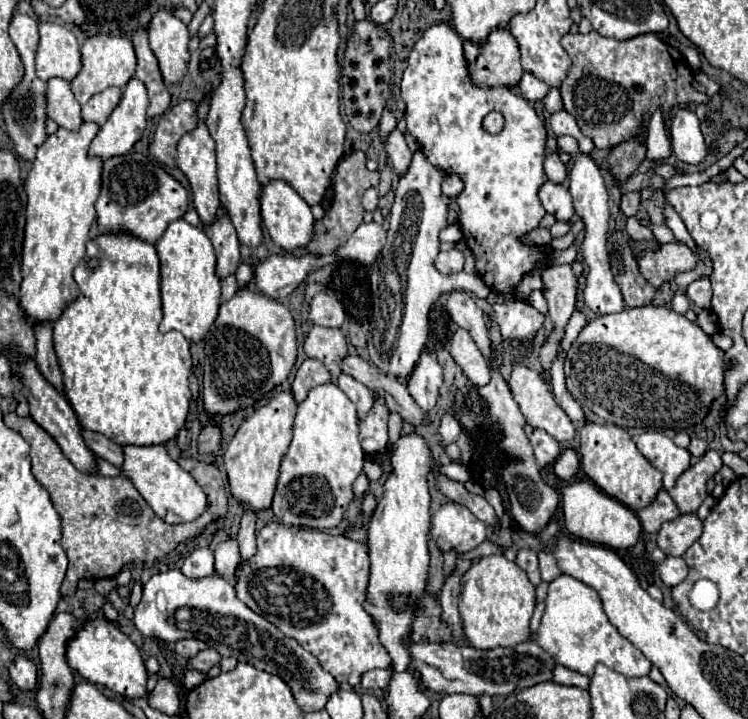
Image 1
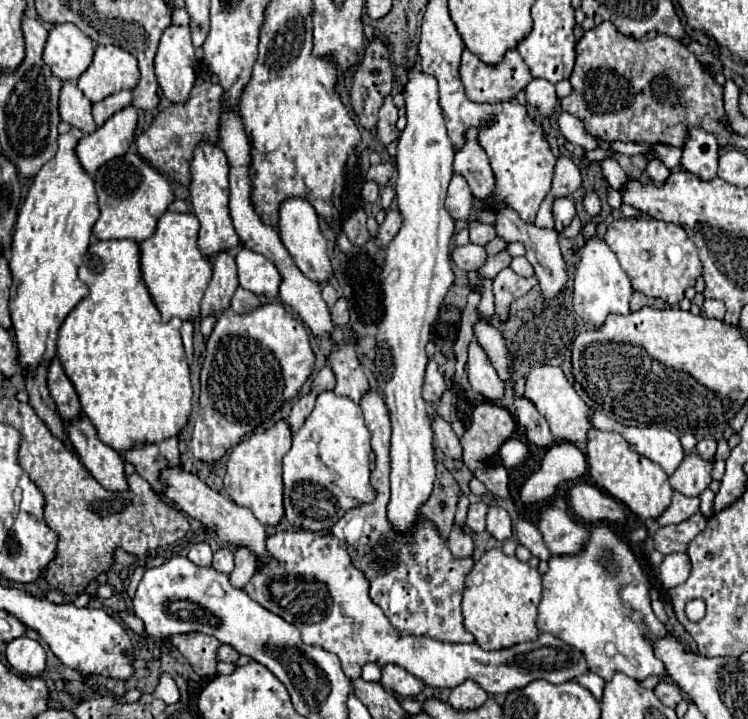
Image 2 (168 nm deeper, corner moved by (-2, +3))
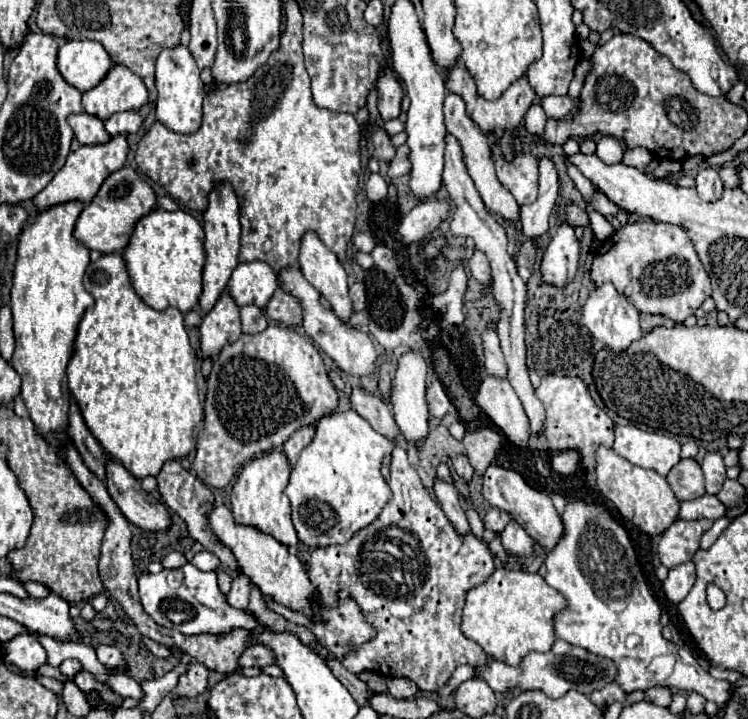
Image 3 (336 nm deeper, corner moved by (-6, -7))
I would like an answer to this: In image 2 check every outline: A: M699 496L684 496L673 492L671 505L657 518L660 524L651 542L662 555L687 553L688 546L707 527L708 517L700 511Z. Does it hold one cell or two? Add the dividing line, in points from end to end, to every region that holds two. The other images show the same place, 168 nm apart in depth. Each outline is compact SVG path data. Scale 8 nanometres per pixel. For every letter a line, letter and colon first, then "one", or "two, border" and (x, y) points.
A: two, border (700, 511), (696, 511), (677, 523), (668, 523), (661, 526)

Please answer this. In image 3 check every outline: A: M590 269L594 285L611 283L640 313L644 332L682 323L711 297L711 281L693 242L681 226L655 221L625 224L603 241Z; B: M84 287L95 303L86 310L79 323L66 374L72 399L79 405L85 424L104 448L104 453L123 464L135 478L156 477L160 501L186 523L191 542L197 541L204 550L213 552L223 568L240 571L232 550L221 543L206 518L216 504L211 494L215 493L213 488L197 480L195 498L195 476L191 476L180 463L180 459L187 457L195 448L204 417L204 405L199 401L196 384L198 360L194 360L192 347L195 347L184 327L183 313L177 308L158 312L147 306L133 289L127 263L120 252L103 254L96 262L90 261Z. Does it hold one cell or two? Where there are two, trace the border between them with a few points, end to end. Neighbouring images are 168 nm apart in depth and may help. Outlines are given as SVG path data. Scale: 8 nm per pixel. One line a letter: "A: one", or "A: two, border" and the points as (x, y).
A: two, border (640, 313), (659, 313), (666, 315), (676, 322)
B: two, border (179, 460), (175, 458), (168, 459), (160, 467), (156, 477)

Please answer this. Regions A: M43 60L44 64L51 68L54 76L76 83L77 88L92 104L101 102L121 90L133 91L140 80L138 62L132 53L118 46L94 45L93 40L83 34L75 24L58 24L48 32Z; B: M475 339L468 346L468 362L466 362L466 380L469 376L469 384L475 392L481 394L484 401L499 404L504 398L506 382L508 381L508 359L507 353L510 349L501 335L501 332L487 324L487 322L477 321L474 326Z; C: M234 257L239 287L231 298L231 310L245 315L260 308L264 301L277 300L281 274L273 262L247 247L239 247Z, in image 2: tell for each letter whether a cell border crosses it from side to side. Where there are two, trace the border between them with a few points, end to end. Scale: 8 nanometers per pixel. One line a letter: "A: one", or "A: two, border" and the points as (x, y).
A: two, border (96, 45), (90, 64), (76, 83)
B: two, border (475, 338), (475, 341), (487, 354), (498, 375), (506, 381)
C: two, border (239, 287), (244, 287), (256, 293), (263, 301)

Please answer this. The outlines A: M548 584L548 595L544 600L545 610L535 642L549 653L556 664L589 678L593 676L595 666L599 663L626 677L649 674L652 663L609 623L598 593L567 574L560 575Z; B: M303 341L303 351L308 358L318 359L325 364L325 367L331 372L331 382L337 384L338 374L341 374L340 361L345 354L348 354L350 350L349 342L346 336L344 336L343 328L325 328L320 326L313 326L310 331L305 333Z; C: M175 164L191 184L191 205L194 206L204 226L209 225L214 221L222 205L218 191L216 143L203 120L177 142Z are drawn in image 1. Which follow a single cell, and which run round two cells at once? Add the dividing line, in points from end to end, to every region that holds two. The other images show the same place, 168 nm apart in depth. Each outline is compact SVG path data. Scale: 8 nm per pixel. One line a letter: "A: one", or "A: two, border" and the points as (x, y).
A: one
B: one
C: one

